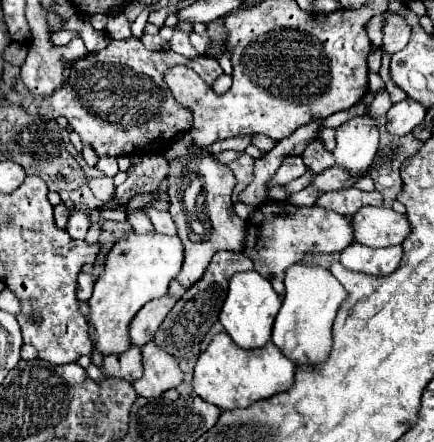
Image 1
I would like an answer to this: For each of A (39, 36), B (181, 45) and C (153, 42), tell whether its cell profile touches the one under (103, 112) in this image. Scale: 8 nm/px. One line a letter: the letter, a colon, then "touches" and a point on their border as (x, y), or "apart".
A: touches (53, 91)
B: touches (182, 54)
C: touches (149, 49)

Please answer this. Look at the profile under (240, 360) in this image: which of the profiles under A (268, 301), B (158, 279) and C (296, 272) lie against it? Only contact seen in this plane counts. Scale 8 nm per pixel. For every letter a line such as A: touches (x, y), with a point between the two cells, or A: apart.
A: touches (240, 346)
B: apart
C: touches (283, 354)

